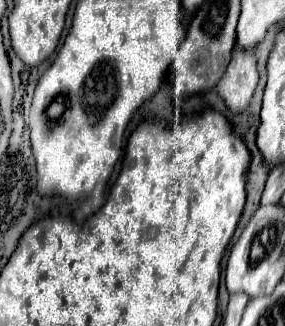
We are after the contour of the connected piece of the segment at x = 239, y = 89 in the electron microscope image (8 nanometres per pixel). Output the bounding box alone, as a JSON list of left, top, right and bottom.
[217,46,259,112]

